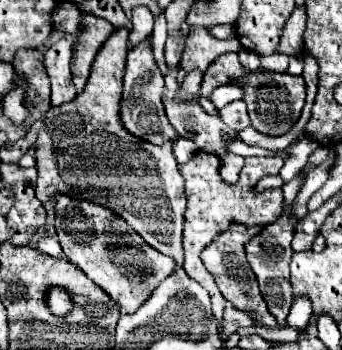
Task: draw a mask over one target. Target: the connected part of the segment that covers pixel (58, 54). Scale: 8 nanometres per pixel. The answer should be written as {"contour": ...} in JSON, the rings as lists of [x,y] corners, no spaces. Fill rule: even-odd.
{"contour":[[[62,35],[54,45],[50,45],[44,53],[44,67],[52,83],[52,105],[68,103],[76,97],[76,87],[72,83],[72,49],[76,45],[76,35]]]}

